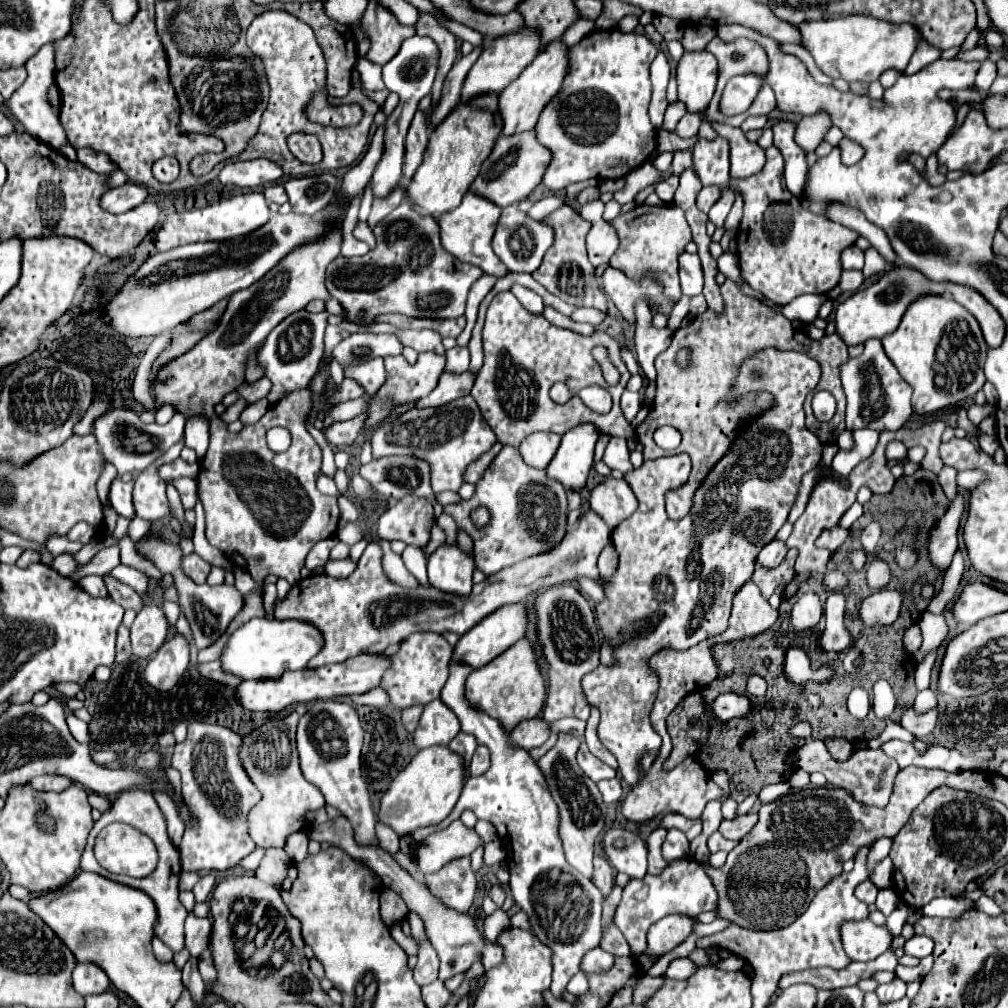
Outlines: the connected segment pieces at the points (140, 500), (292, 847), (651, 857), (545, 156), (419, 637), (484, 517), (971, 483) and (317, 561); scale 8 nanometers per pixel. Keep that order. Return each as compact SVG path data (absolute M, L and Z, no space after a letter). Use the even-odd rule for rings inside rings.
M176 443L158 461L154 461L154 465L150 465L148 469L138 473L138 477L134 481L134 507L136 507L136 515L140 519L146 519L146 521L154 523L154 521L170 517L170 503L168 503L168 497L166 497L166 483L160 479L158 469L164 463L174 461L180 455L182 447L184 447L184 443Z
M298 831L298 833L292 833L290 835L290 839L286 837L286 853L288 855L292 855L292 859L294 861L302 861L302 859L306 859L306 855L308 855L308 835L304 833L304 831Z
M656 829L650 837L648 837L648 873L650 875L658 875L662 873L662 869L666 869L666 865L670 865L664 857L662 857L662 841L664 841L664 829Z
M534 131L518 133L512 137L500 135L492 153L482 163L478 177L470 185L470 193L484 197L498 207L508 207L512 203L518 203L526 199L532 193L532 189L542 181L542 175L546 171L546 165L550 163L550 157L552 153L536 141Z
M430 631L412 633L408 639L400 643L398 653L388 657L390 667L386 669L380 687L388 693L390 703L400 711L412 705L426 705L440 697L440 691L448 679L450 657L452 657L452 645L448 645L448 641L442 635Z
M478 507L472 511L472 521L476 527L486 527L490 523L490 511L486 507Z
M960 471L958 477L956 477L956 483L964 491L970 491L970 489L974 489L984 479L986 479L986 475L982 471Z
M336 537L316 543L316 545L312 547L312 551L308 553L308 557L306 557L306 569L308 569L308 571L314 571L314 569L318 569L318 567L326 565L328 555L330 555L330 549L332 549L332 545L334 545L334 543L338 543L338 539L336 539Z

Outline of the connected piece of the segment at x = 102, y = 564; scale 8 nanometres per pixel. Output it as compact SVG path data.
M108 547L108 549L102 549L90 563L78 567L78 571L74 571L70 577L74 581L80 581L84 575L106 575L118 563L120 563L120 549L118 547Z

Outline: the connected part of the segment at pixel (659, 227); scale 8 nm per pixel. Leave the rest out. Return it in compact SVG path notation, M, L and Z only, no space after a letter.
M637 205L626 215L620 215L611 221L620 239L616 253L610 259L610 266L620 269L630 279L654 277L666 293L670 301L678 301L682 297L678 271L678 257L684 253L684 245L692 241L690 227L686 223L684 213L674 205L649 206Z

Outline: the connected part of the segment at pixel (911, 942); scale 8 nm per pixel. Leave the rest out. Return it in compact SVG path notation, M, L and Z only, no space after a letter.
M914 935L904 945L904 951L908 955L914 955L914 957L926 957L932 953L932 949L934 949L934 941L930 937L924 937L924 935Z

